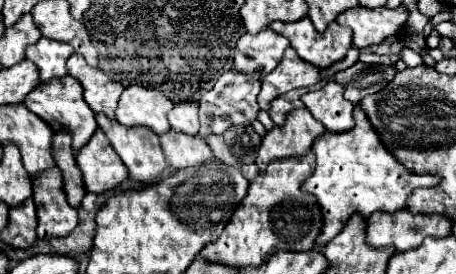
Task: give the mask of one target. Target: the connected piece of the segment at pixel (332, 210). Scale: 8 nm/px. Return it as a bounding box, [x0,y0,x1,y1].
[301,107,437,245]

